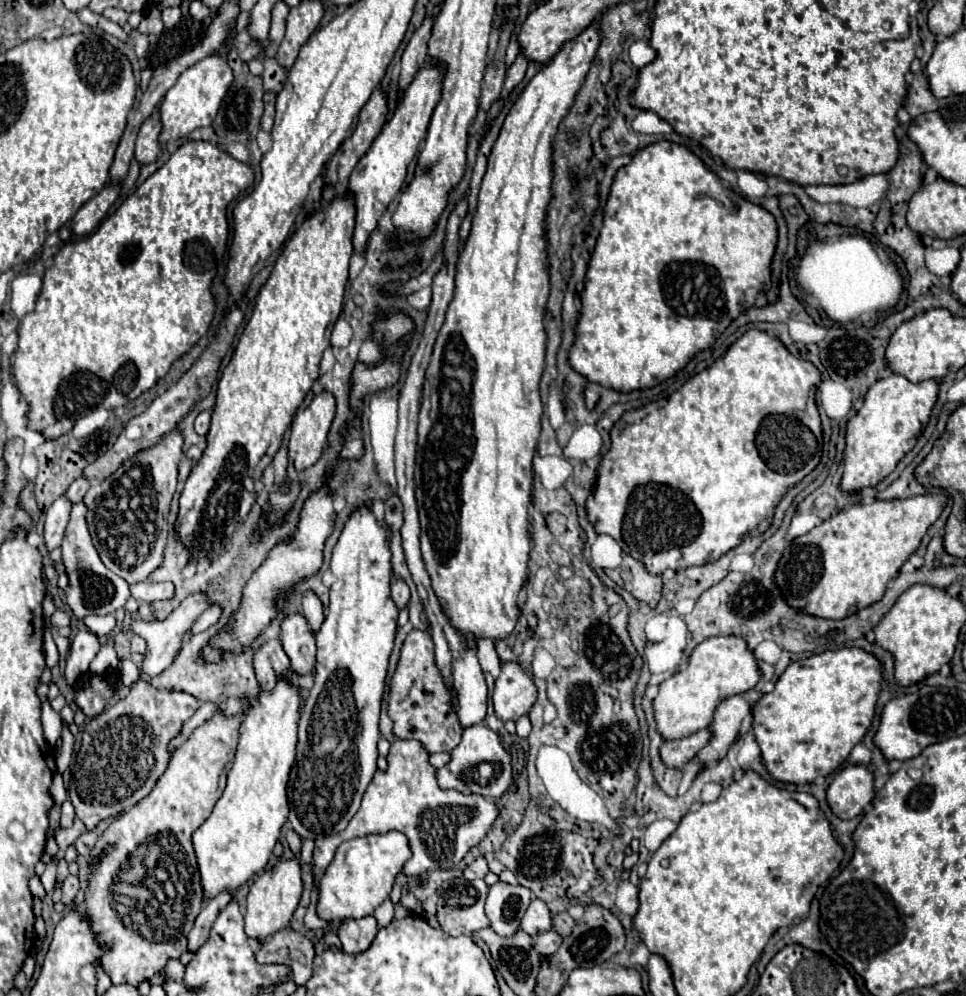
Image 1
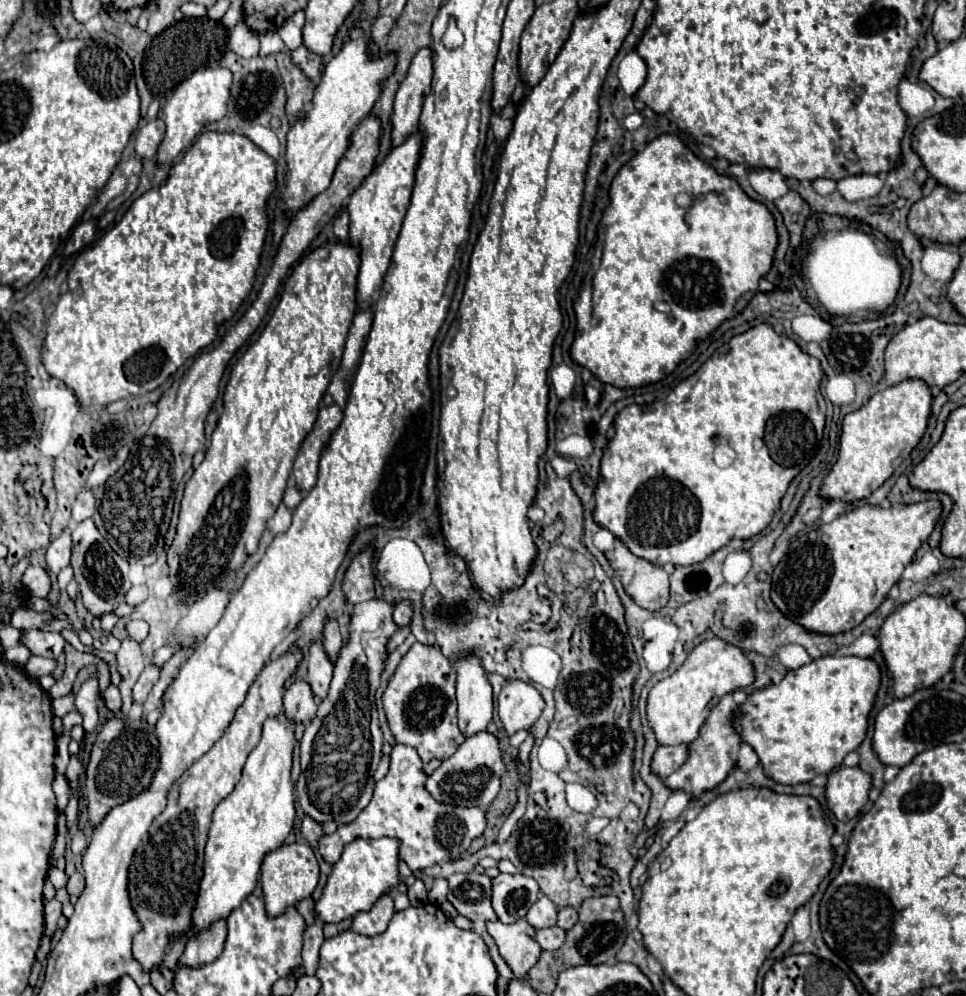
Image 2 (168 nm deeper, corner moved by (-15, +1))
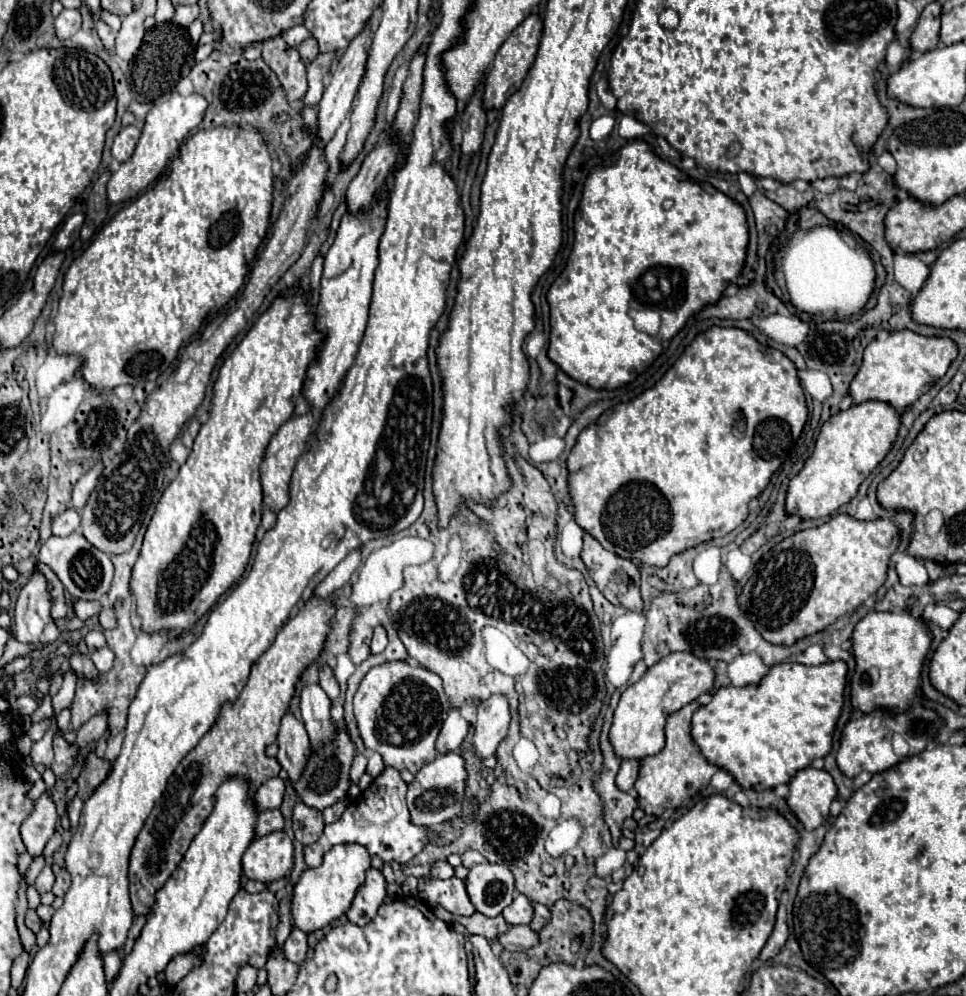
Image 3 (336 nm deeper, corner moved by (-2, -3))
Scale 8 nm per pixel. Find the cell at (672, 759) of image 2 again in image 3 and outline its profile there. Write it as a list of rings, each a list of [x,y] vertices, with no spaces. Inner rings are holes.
[[[622,760],[620,764],[620,770],[616,774],[616,786],[622,790],[622,792],[630,792],[636,778],[638,778],[638,762],[640,760]]]

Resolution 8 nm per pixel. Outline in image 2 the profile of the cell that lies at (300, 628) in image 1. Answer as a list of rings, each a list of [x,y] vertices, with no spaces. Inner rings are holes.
[[[313,640],[309,646],[309,674],[307,674],[307,682],[313,694],[317,694],[319,698],[325,698],[331,676],[333,676],[333,664],[323,644],[319,640]]]

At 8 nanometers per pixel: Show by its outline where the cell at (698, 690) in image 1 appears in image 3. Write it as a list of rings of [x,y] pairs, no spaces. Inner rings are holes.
[[[670,654],[658,660],[654,666],[646,670],[646,674],[626,688],[620,696],[620,702],[614,710],[614,720],[608,732],[608,740],[614,748],[614,754],[622,760],[640,760],[650,754],[658,754],[662,750],[662,726],[666,718],[678,710],[678,706],[686,706],[696,700],[700,694],[710,692],[714,684],[714,668],[694,654]]]

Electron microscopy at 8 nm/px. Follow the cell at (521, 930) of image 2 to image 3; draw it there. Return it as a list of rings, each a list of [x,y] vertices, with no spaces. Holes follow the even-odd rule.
[[[474,912],[472,916],[454,916],[454,920],[460,922],[470,934],[480,934],[480,936],[488,938],[488,942],[494,942],[494,938],[498,934],[502,934],[502,930],[508,930],[508,924],[502,916],[488,918],[480,912]]]

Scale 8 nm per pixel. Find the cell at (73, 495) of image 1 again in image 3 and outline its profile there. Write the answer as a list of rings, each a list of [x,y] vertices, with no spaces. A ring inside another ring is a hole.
[[[68,508],[58,518],[54,518],[54,522],[52,522],[52,534],[54,536],[68,536],[74,530],[78,530],[78,526],[80,526],[78,512],[72,510],[72,508]]]

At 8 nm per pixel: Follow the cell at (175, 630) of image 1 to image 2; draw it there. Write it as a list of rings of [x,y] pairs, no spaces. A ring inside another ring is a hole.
[[[149,662],[145,666],[143,674],[139,676],[137,684],[133,686],[133,700],[135,700],[135,704],[143,704],[145,702],[145,698],[151,692],[153,684],[159,680],[159,674],[161,674],[161,666],[155,666],[153,662]]]

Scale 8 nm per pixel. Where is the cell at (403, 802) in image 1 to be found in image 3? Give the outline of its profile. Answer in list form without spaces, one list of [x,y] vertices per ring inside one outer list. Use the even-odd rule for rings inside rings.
[[[384,768],[384,772],[372,780],[372,784],[360,794],[356,802],[352,802],[344,814],[324,828],[324,834],[310,846],[304,848],[304,858],[310,868],[322,864],[322,856],[330,846],[336,844],[362,844],[372,854],[378,854],[384,862],[398,860],[406,864],[418,850],[422,850],[422,838],[430,838],[426,828],[414,826],[410,822],[410,814],[406,808],[406,782],[400,780],[394,768]]]

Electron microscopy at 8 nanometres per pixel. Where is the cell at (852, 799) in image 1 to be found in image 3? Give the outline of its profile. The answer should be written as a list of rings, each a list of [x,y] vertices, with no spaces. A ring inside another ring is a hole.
[[[798,770],[788,788],[786,804],[806,830],[814,830],[828,820],[830,802],[836,798],[836,784],[826,770]]]

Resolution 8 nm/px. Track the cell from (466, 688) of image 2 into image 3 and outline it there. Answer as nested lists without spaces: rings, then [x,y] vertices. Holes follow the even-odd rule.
[[[450,710],[448,718],[442,724],[442,730],[436,738],[436,754],[448,754],[448,752],[458,752],[464,736],[468,734],[470,724],[460,716],[460,710]]]

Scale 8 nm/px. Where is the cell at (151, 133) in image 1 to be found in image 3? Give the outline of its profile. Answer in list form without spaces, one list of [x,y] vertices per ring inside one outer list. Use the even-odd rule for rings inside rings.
[[[130,124],[126,128],[122,128],[116,138],[114,138],[114,144],[112,144],[112,156],[118,160],[118,162],[126,162],[130,158],[130,154],[134,152],[134,146],[140,138],[140,128]]]

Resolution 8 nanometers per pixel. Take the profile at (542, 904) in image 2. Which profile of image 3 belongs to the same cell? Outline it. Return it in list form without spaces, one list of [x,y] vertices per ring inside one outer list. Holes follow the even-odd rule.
[[[518,894],[512,900],[512,904],[502,910],[502,916],[510,926],[528,924],[530,922],[530,914],[534,914],[534,908],[532,908],[532,902],[524,894]]]

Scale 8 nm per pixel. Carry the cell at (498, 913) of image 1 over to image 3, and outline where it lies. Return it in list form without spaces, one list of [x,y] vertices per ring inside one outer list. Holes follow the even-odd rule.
[[[492,862],[472,864],[464,884],[472,906],[488,918],[502,914],[516,894],[512,872],[506,866]]]

